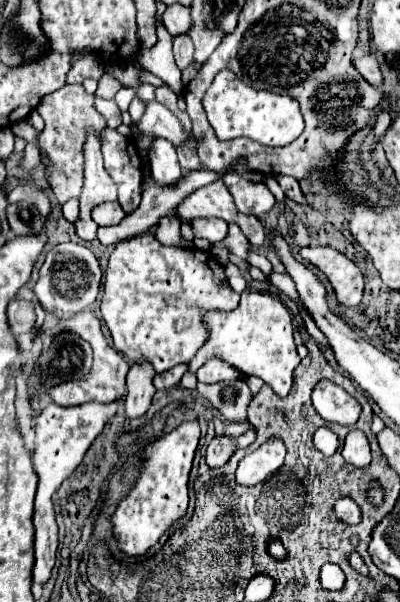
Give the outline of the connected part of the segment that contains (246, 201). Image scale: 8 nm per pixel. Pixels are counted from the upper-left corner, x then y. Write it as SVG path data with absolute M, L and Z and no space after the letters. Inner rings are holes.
M228 172L222 180L230 194L234 196L234 204L242 214L262 216L270 212L276 204L272 192L262 182L252 182L236 172Z

